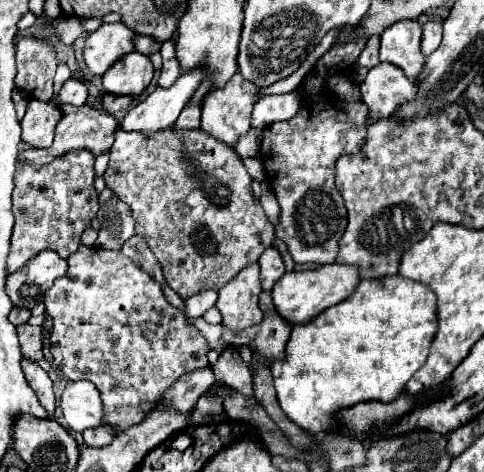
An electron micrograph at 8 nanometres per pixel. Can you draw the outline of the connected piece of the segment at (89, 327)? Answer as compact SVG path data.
M81 245L67 263L67 273L57 279L43 297L47 315L53 319L49 337L53 363L71 381L91 381L101 391L107 419L117 427L127 429L141 423L141 417L149 415L161 403L163 393L181 375L203 367L203 359L211 347L201 331L187 321L185 313L165 299L161 285L121 251Z

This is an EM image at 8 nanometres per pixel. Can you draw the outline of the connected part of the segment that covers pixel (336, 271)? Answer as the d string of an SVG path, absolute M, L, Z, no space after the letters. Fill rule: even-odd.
M333 263L333 265L321 265L311 271L285 273L275 283L271 295L273 295L275 309L283 319L287 319L291 323L303 323L303 321L311 321L315 315L319 315L327 307L347 299L355 291L359 281L361 281L361 277L359 277L359 269L355 269L355 265Z

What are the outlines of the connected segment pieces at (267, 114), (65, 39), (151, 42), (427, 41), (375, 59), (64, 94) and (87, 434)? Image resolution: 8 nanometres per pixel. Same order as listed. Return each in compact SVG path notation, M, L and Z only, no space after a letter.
M297 91L262 97L253 109L251 127L265 127L273 121L289 120L299 111Z
M68 17L65 20L56 19L51 23L55 33L66 46L73 46L76 39L85 31L77 17Z
M137 35L135 43L137 43L137 51L143 53L143 55L151 55L151 53L155 53L155 51L161 49L161 43L157 43L157 39L145 37L145 35Z
M431 19L431 21L423 23L421 49L423 49L425 55L429 55L431 51L435 51L435 47L439 47L439 43L441 43L441 33L443 33L443 29L441 29L441 21Z
M369 37L369 41L365 43L365 49L361 51L361 55L357 59L357 63L367 67L367 69L379 65L379 37Z
M75 79L65 81L61 91L57 93L57 103L69 103L69 105L85 105L87 103L87 87Z
M101 427L101 429L85 429L83 431L83 439L85 439L85 445L87 447L105 447L111 443L113 435L111 431L107 431L107 427Z

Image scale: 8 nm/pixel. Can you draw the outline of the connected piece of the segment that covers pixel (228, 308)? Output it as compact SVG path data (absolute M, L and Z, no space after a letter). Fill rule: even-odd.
M249 263L221 291L215 307L223 315L223 325L233 331L251 327L263 319L259 309L259 263Z

